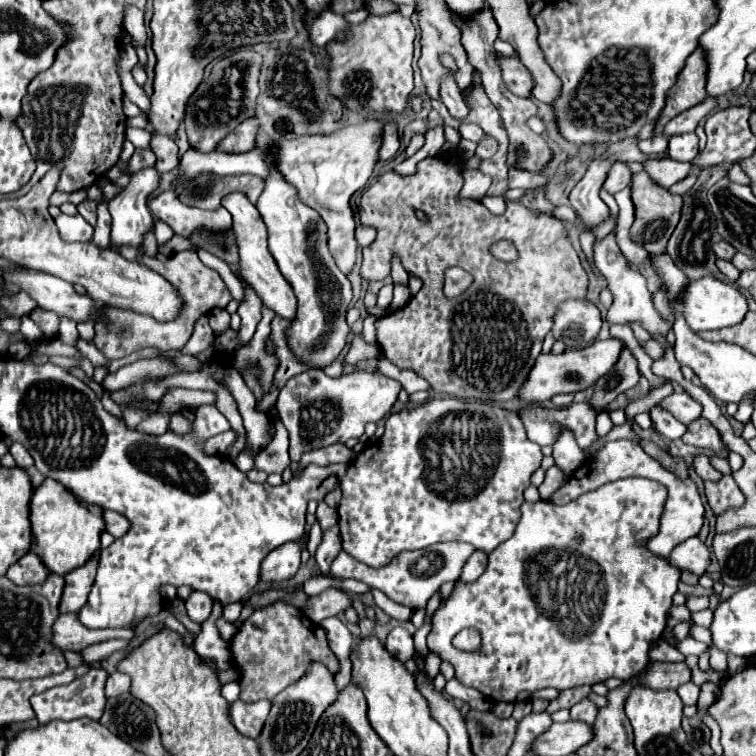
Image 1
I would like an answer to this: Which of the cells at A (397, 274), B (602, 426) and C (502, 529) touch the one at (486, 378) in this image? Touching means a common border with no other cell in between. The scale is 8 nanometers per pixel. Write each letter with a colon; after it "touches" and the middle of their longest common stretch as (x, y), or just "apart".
A: touches (401, 264)
B: apart
C: touches (470, 399)

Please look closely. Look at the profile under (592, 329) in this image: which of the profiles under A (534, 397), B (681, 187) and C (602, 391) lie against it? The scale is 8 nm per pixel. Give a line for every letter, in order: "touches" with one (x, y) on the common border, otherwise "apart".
A: touches (581, 347)
B: apart
C: apart

